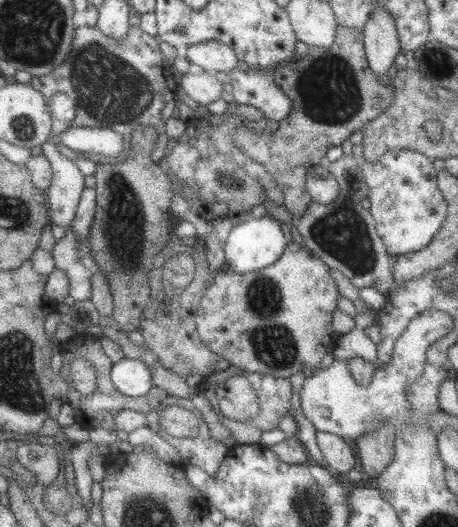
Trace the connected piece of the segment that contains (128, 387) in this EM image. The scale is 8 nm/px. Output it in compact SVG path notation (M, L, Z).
M122 358L111 365L111 385L128 397L140 397L153 387L150 369L141 360Z

